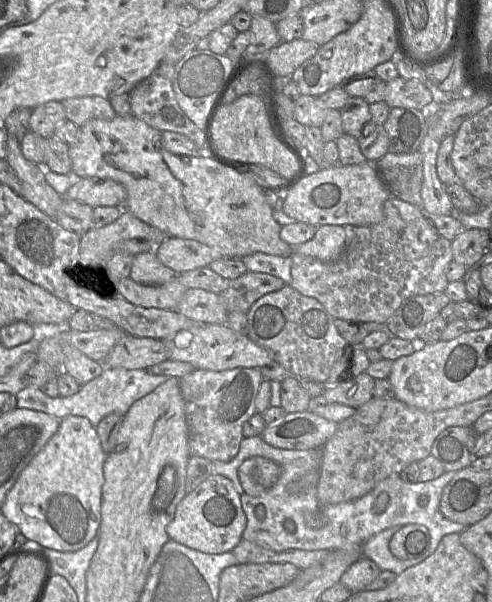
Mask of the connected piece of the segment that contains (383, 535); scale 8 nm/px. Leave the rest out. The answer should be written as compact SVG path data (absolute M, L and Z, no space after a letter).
M398 526L386 528L366 540L361 545L363 557L372 560L380 570L388 570L395 575L400 574L405 569L410 568L422 562L429 556L429 544L424 551L415 557L415 559L401 560L394 557L388 547L388 542Z

